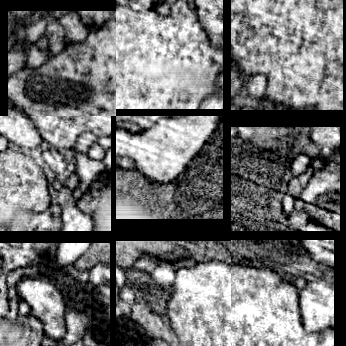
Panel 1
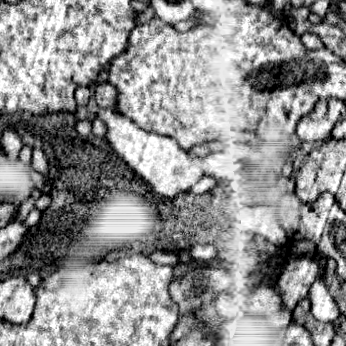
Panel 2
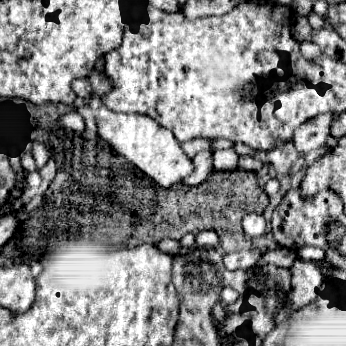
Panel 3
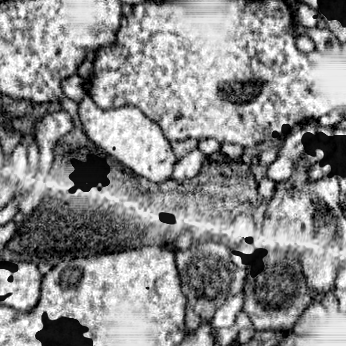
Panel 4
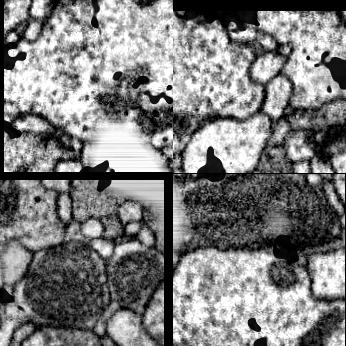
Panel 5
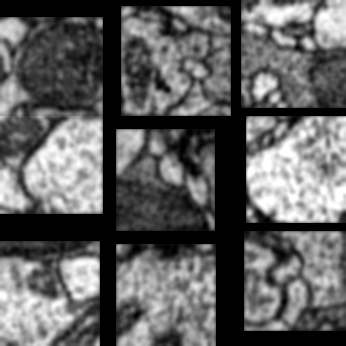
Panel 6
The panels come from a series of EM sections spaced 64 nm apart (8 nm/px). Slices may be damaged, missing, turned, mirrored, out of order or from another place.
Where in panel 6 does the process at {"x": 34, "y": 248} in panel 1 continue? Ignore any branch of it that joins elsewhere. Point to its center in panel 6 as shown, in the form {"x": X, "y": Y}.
{"x": 148, "y": 56}

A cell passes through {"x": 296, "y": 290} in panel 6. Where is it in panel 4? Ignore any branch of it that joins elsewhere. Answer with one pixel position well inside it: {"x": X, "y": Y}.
{"x": 75, "y": 88}

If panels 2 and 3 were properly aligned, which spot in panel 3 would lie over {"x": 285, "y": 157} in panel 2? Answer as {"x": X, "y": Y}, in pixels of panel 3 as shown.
{"x": 285, "y": 165}

